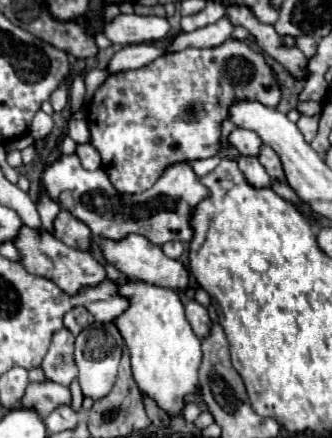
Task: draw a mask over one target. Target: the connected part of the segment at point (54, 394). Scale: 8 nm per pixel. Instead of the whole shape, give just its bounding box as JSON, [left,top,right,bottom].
[19,382,71,418]

